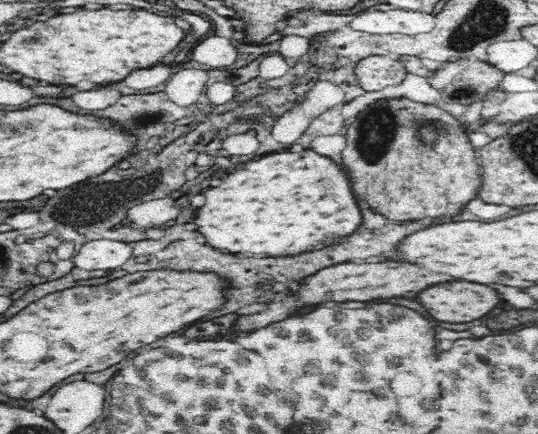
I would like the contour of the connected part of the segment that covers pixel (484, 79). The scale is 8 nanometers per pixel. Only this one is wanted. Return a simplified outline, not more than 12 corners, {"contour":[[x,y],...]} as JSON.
{"contour":[[487,60],[446,62],[428,79],[446,103],[468,109],[504,75]]}

